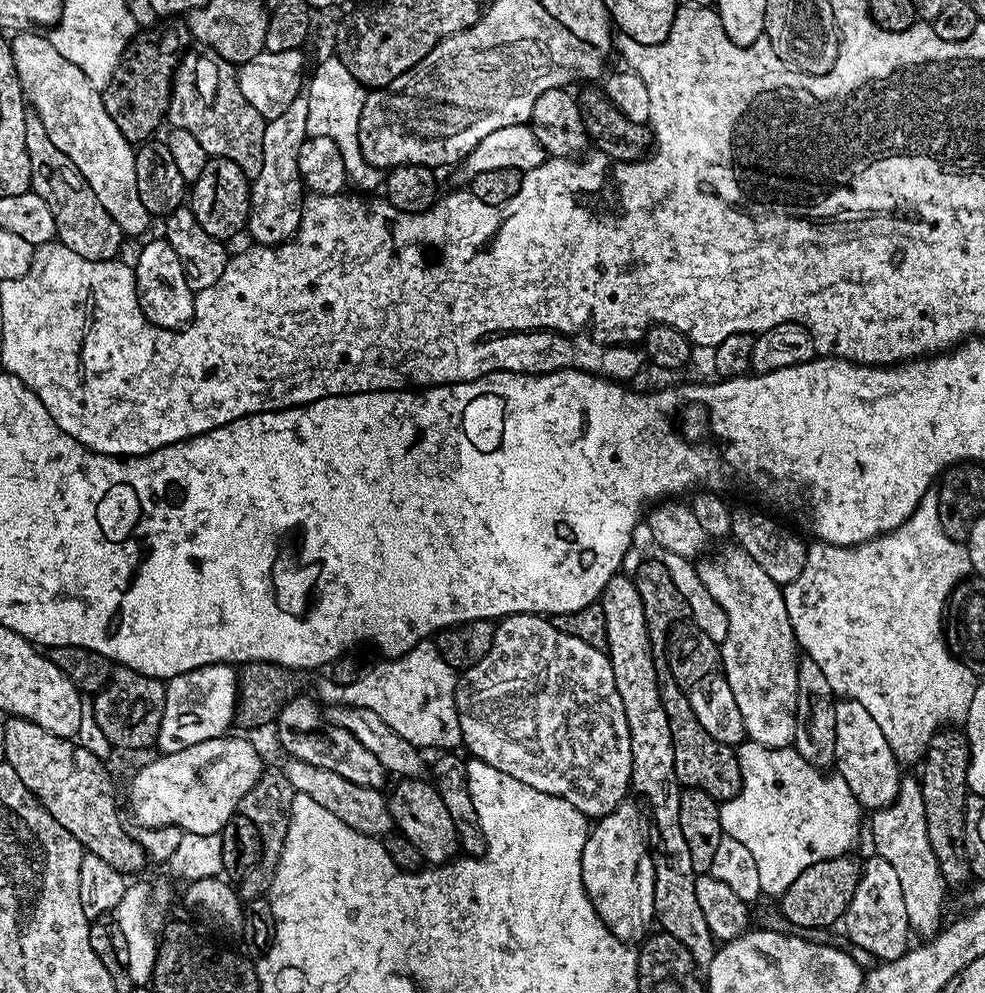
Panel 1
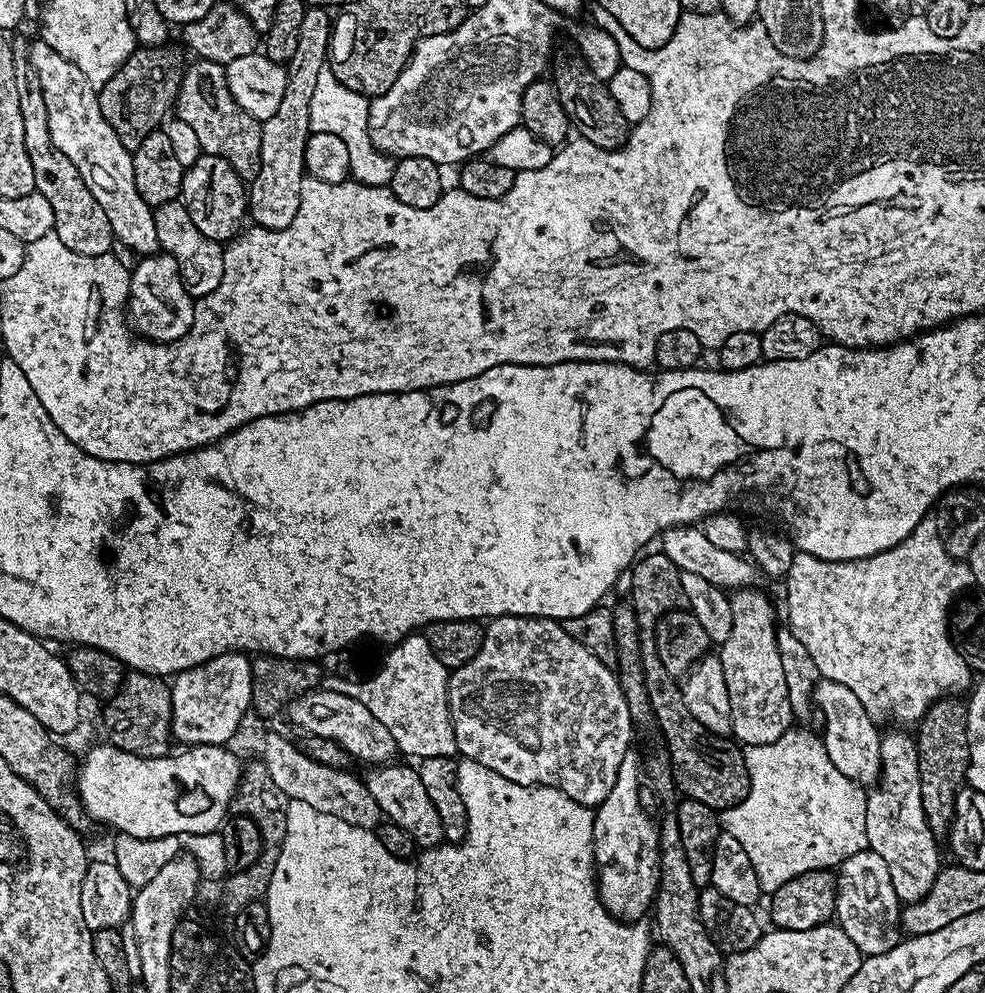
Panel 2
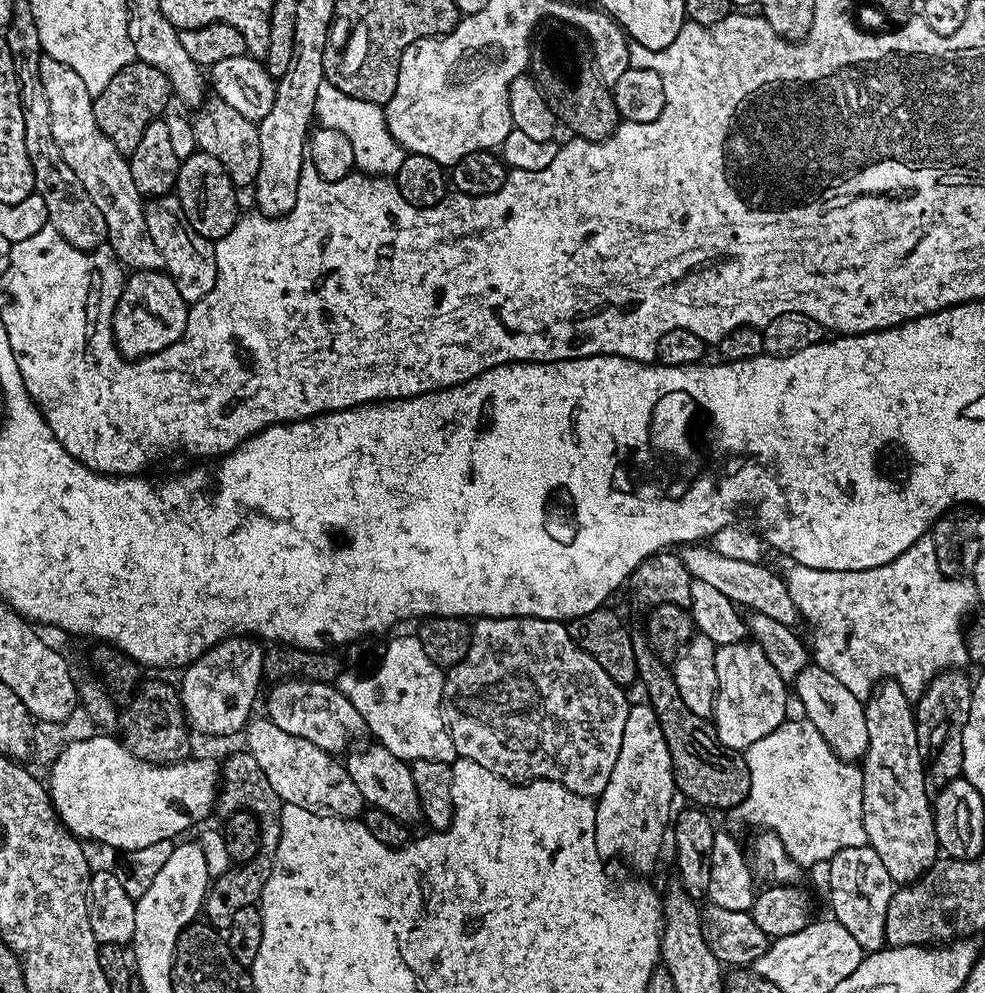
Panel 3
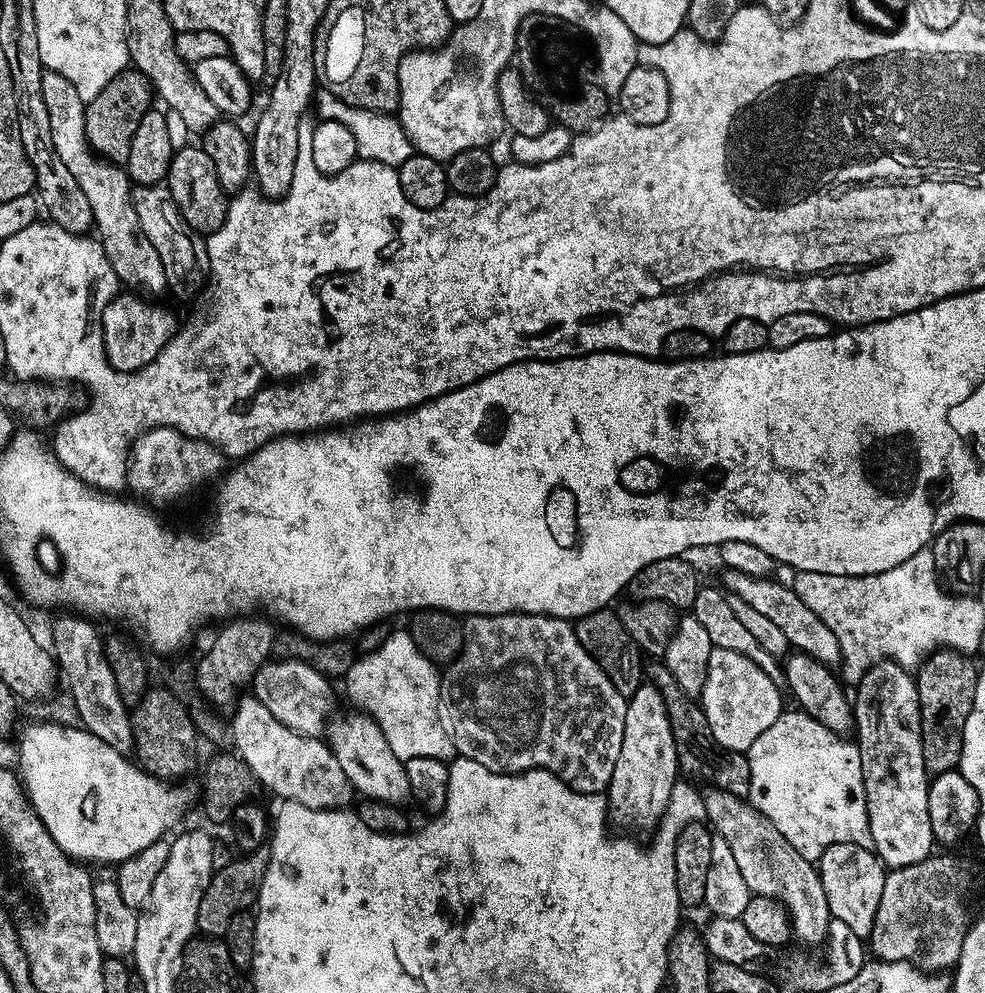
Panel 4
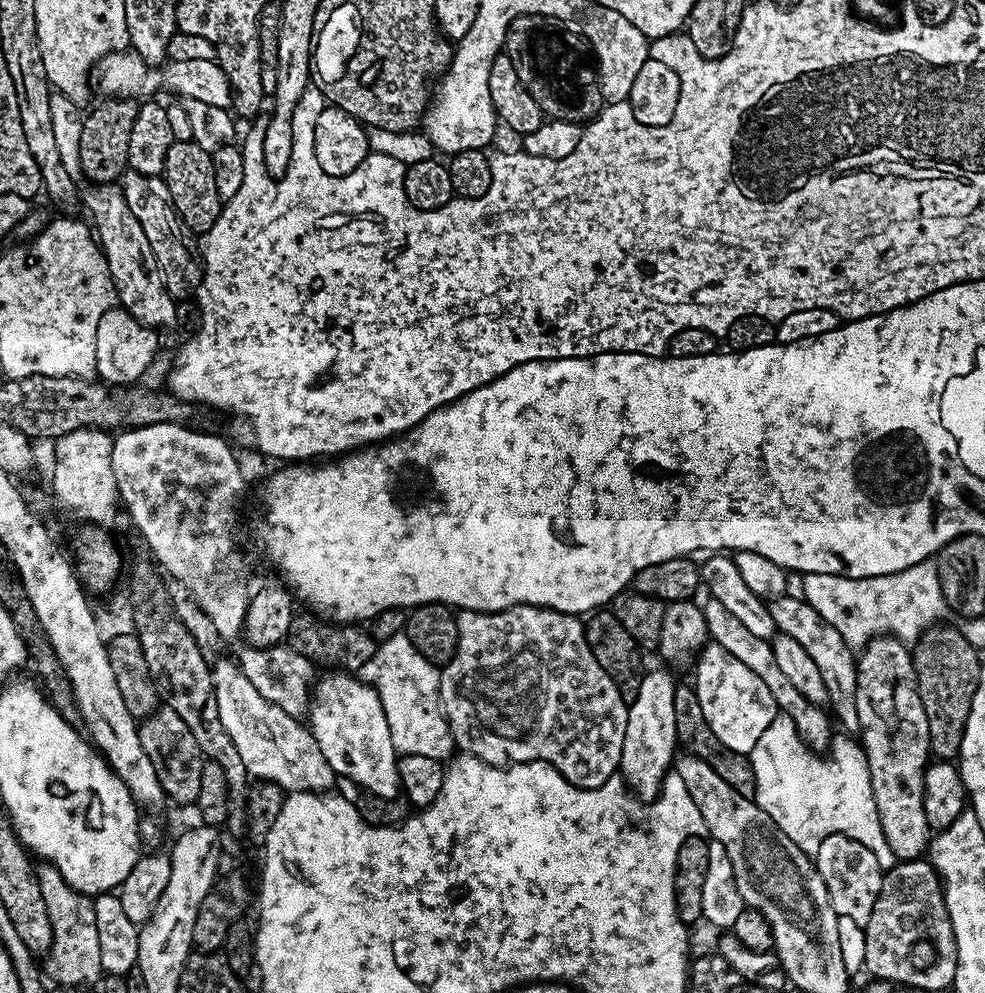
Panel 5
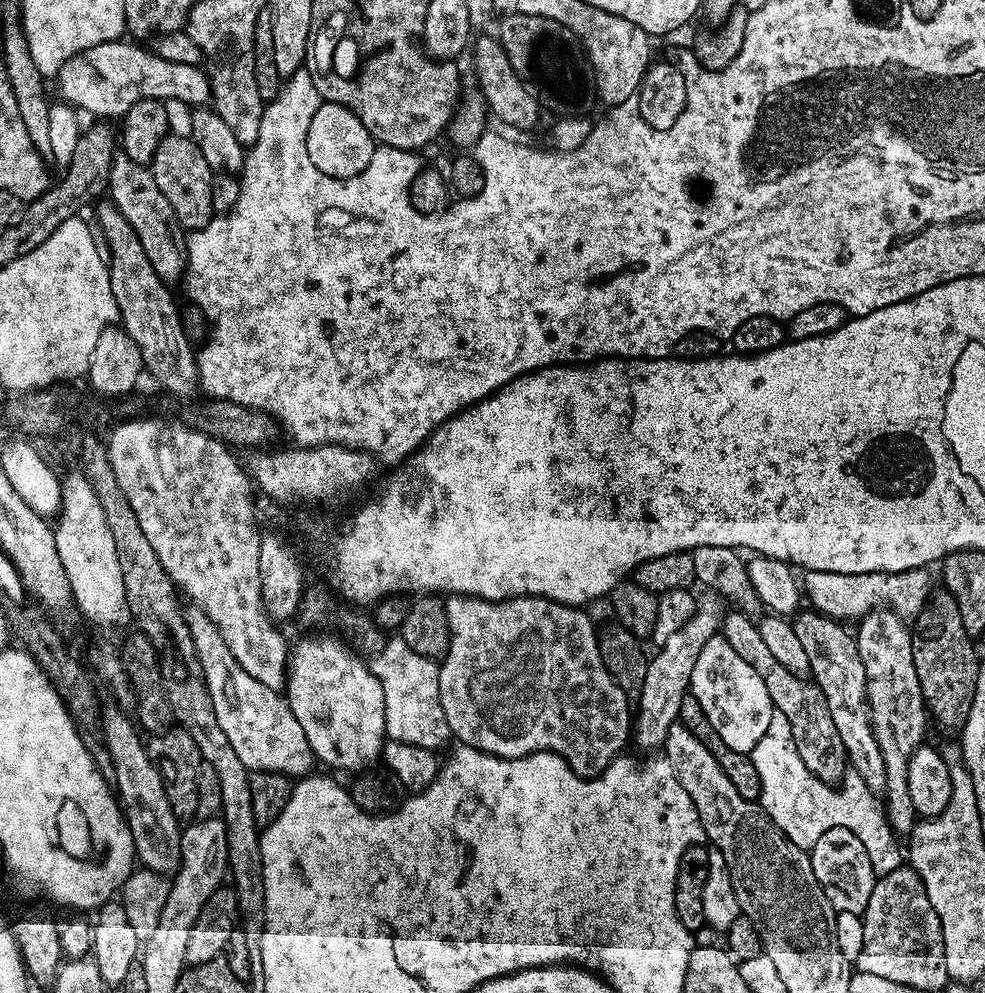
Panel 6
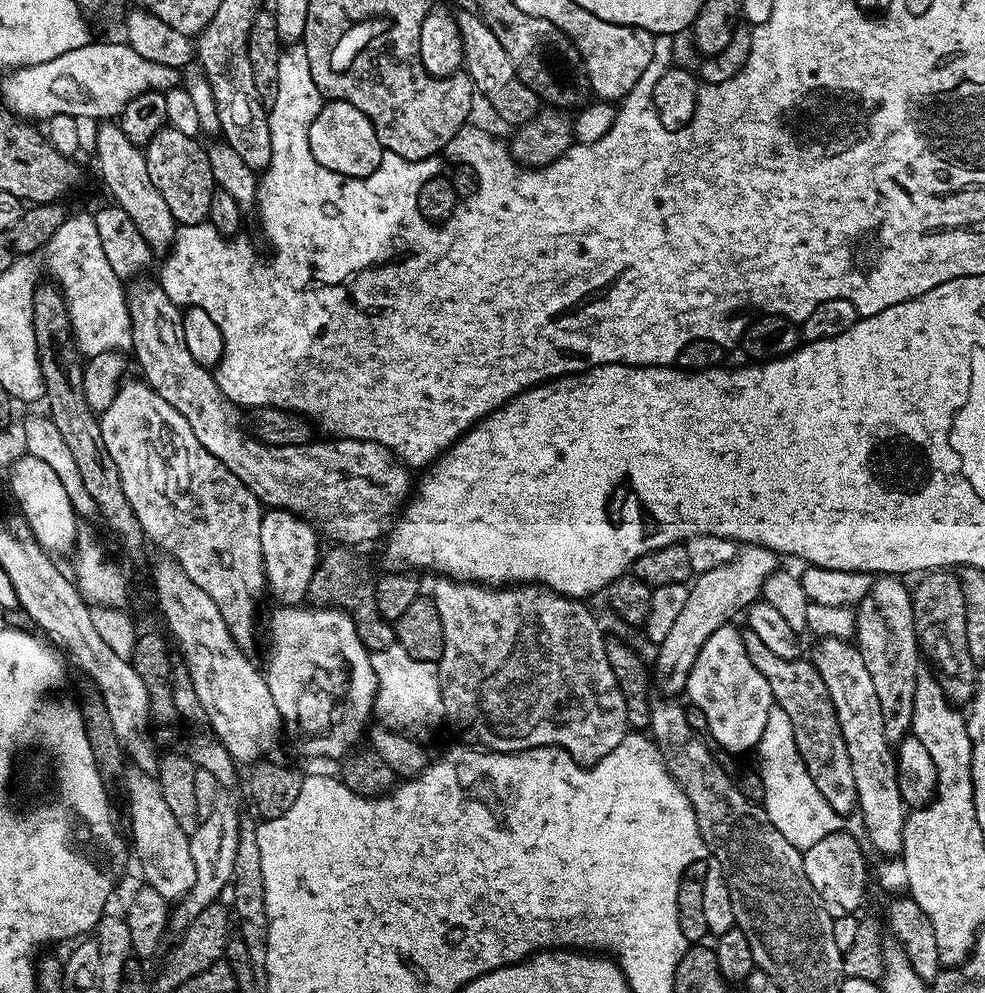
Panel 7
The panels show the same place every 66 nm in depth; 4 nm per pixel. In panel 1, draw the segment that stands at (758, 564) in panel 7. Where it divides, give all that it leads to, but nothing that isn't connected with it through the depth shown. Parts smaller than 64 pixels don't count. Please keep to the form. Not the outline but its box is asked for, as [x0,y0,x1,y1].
[582,798,654,942]

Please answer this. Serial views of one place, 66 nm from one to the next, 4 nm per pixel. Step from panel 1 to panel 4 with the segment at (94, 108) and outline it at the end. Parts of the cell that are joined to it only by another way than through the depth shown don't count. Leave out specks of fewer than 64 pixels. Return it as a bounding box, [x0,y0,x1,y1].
[42,71,168,292]

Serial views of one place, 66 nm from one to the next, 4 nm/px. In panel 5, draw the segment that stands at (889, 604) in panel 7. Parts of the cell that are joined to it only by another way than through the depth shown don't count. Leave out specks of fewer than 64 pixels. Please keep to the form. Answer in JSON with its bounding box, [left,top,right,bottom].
[856,635,930,861]

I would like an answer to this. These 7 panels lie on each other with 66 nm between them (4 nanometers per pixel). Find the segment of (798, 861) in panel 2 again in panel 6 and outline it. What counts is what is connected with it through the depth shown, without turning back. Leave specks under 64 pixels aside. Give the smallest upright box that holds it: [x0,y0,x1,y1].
[750,711,902,877]

